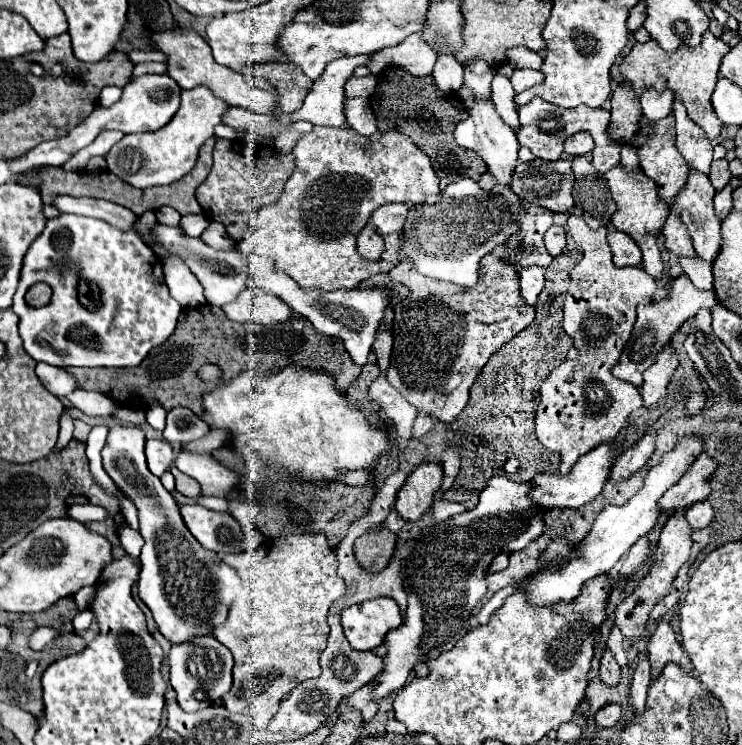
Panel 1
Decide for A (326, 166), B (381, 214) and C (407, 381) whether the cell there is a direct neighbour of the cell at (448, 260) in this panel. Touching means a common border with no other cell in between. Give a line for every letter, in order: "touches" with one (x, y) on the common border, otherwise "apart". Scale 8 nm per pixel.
A: touches (425, 198)
B: touches (405, 219)
C: touches (445, 280)

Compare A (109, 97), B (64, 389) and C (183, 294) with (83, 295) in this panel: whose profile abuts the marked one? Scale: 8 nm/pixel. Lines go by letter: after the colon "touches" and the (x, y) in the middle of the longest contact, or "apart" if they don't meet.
A: apart
B: touches (52, 365)
C: touches (168, 287)

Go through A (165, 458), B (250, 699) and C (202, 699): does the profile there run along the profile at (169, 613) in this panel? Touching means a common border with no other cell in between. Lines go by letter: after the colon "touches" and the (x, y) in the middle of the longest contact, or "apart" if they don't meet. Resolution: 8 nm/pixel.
A: touches (147, 464)
B: touches (226, 617)
C: touches (192, 639)

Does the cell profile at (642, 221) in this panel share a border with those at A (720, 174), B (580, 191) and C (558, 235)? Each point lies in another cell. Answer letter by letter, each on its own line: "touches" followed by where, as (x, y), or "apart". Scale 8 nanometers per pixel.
A: apart
B: touches (611, 197)
C: apart

